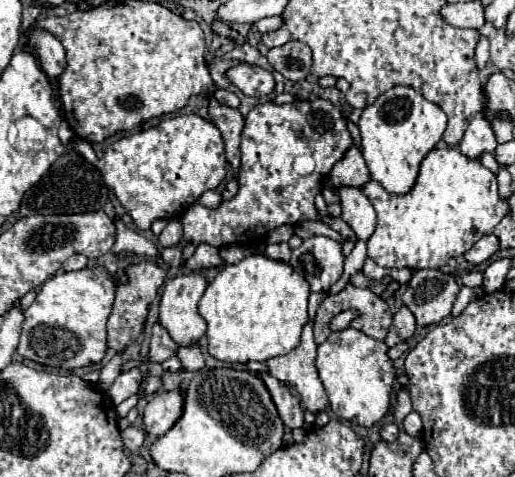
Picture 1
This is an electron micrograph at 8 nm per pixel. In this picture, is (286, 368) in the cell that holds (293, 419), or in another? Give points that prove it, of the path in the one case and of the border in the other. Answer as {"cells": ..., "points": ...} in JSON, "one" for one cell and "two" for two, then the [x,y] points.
{"cells":"two","points":[[267,373],[288,385],[300,397],[300,403],[305,410]]}

